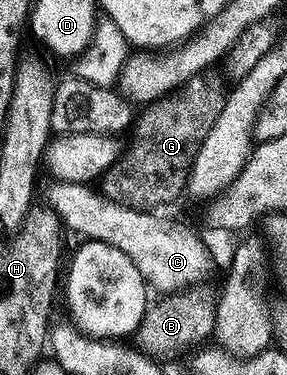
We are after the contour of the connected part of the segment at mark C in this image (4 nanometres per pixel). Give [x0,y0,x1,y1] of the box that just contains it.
[48,183,213,293]

